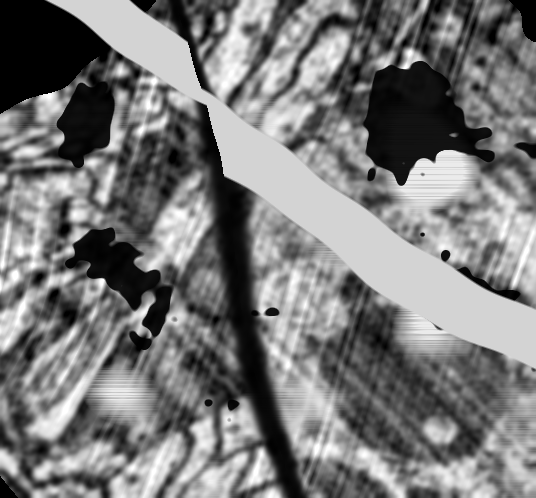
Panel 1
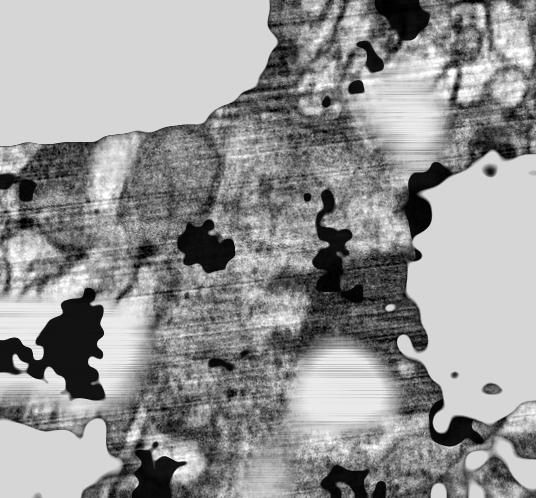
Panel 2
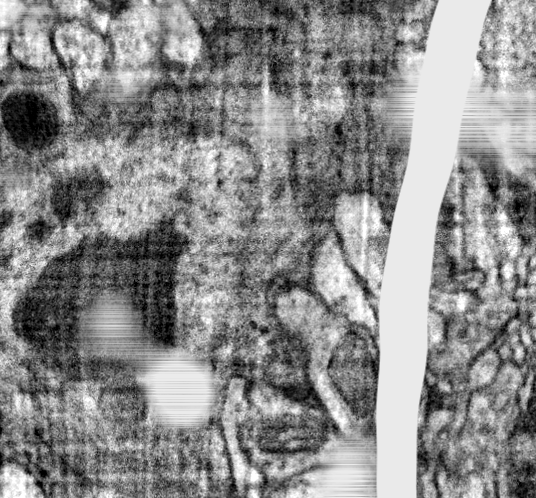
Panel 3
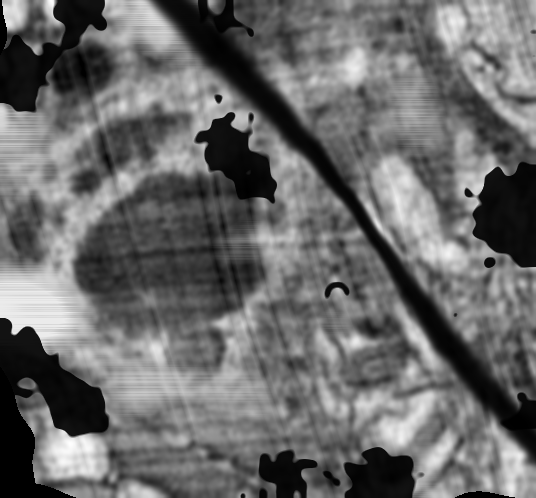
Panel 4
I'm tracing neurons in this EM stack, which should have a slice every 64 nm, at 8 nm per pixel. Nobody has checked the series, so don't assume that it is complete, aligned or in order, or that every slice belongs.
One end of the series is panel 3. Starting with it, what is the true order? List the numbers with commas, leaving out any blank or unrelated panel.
3, 4, 2, 1

